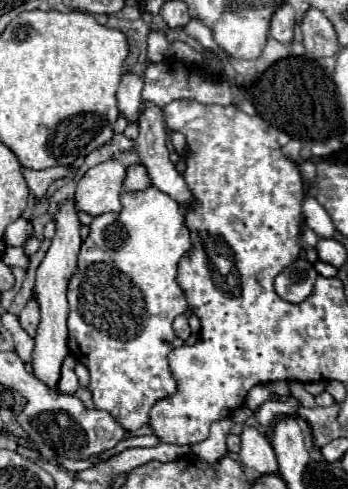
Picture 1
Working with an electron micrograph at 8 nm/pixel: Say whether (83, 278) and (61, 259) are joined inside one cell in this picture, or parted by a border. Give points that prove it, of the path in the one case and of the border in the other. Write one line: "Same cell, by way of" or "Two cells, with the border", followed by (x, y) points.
Two cells, with the border (70, 353), (67, 326), (70, 306), (68, 305), (66, 295), (70, 279), (77, 269), (82, 241)

